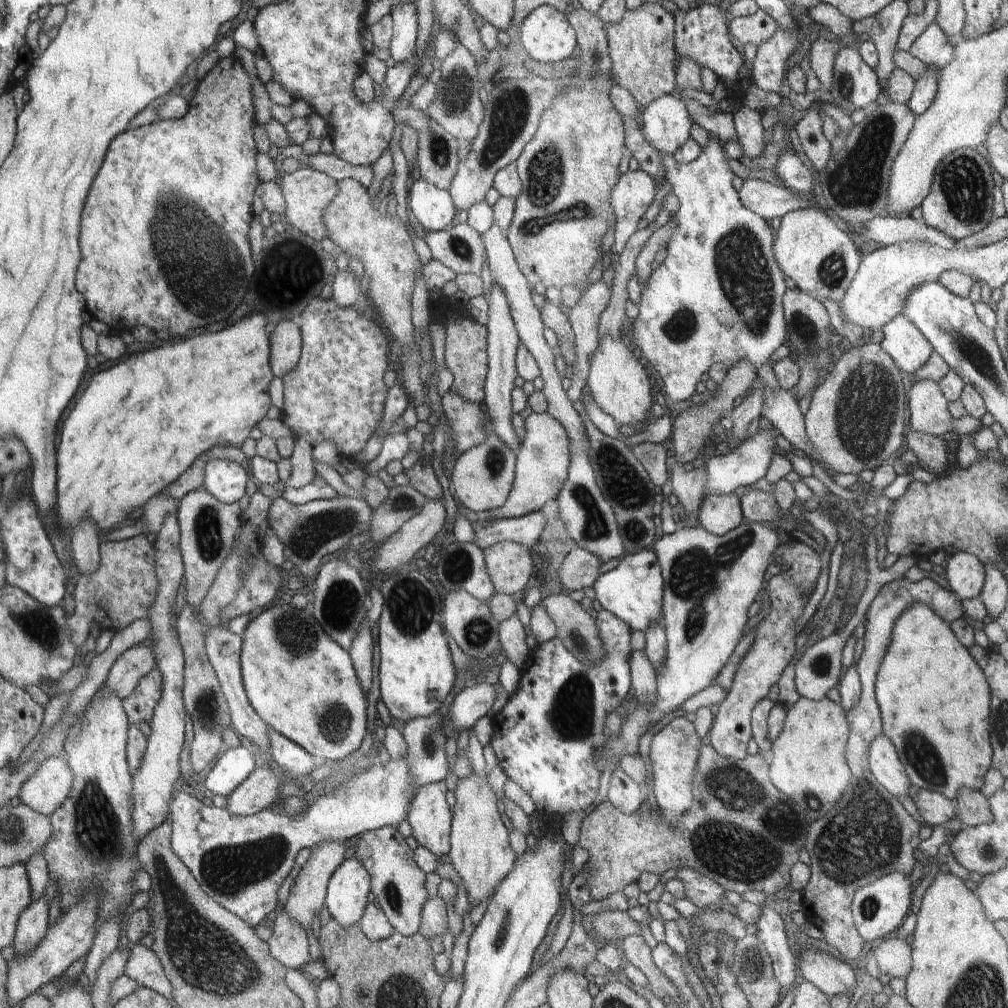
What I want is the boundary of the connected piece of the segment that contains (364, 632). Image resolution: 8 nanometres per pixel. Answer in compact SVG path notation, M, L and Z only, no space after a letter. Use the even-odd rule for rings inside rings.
M365 621L362 624L362 628L358 630L358 634L354 636L349 650L360 686L364 690L364 696L366 696L372 686L372 674L374 674L372 665L372 662L374 662L374 654L372 653L374 641L370 630L371 626Z

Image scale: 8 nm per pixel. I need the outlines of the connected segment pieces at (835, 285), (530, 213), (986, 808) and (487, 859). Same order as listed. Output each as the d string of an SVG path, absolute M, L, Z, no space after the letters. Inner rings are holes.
M816 206L792 210L781 218L778 233L775 234L774 256L781 271L796 282L797 288L821 303L826 300L841 302L856 276L861 261L861 252L856 249L854 241L850 239L850 233L844 230L838 221L830 218Z
M577 5L571 13L567 14L567 19L570 26L574 29L577 38L577 52L575 56L580 58L580 66L575 76L582 82L582 86L580 88L566 88L560 94L556 94L556 98L550 104L550 108L542 112L540 124L538 130L535 132L534 138L530 139L530 142L521 152L516 166L522 183L522 192L515 198L514 218L510 222L510 230L506 232L506 235L515 260L529 284L535 285L542 282L546 288L554 286L560 289L564 288L564 286L576 286L576 288L580 288L584 292L589 287L588 276L596 261L600 260L602 239L605 237L608 228L614 228L616 226L617 219L611 202L612 190L614 190L614 186L618 182L618 166L620 166L622 156L627 153L627 148L624 146L624 126L622 126L621 114L612 106L610 96L608 96L608 92L610 92L613 84L610 82L610 78L608 78L610 72L612 72L612 61L610 60L608 50L606 24L602 22L598 14L592 14Z
M962 786L957 800L960 804L957 820L961 822L963 828L980 827L982 824L994 822L994 814L988 799L980 790Z
M472 772L469 777L459 778L454 792L456 804L452 815L451 849L448 856L466 888L470 906L474 907L492 896L497 884L514 868L517 856L510 847L508 829L502 823L496 807L498 796L488 784L488 776L478 778Z

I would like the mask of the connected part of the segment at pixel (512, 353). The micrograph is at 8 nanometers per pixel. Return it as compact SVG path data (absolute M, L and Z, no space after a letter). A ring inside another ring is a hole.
M493 280L492 290L488 294L487 303L488 307L488 323L485 325L487 328L487 357L488 357L488 372L484 386L484 409L487 412L487 417L491 422L492 432L506 444L506 448L510 452L517 454L520 448L520 440L516 436L516 430L512 428L511 418L514 414L511 407L511 392L516 386L514 380L517 377L517 370L515 365L515 358L520 337L518 336L510 308L508 308L508 300L504 296L502 286Z

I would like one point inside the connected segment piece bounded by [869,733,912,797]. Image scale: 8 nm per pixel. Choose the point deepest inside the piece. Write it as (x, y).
(884, 764)

